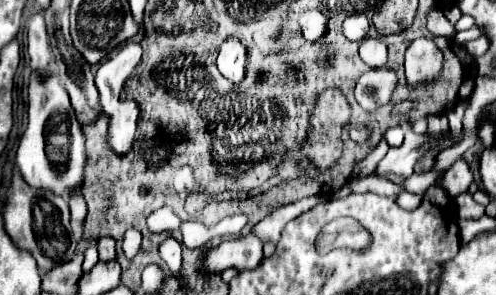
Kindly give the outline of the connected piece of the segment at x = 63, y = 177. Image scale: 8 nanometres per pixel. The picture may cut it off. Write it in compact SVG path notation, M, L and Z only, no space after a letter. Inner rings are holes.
M52 63L44 71L32 71L30 85L28 85L28 127L18 145L16 163L24 175L24 181L36 189L50 189L56 195L64 195L68 199L70 187L82 187L82 175L86 167L84 155L84 135L82 127L72 111L70 97L66 89L58 81L56 65ZM56 137L64 137L68 147L58 147L54 141Z

